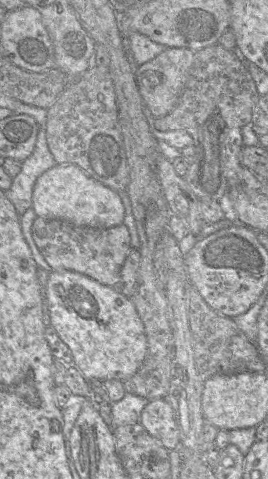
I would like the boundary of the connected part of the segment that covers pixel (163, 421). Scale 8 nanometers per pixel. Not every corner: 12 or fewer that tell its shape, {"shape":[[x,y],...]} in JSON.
{"shape":[[166,398],[149,401],[140,423],[167,450],[180,446]]}

